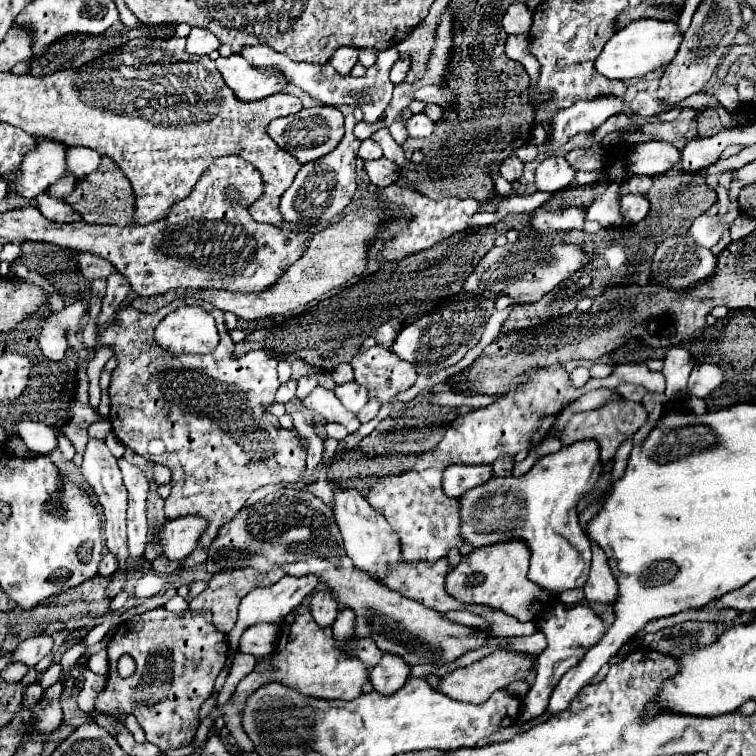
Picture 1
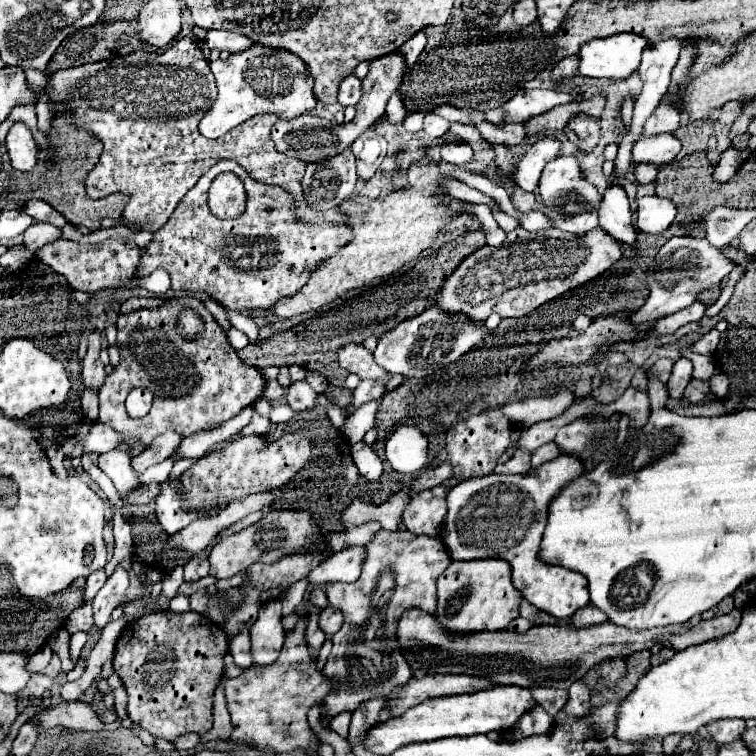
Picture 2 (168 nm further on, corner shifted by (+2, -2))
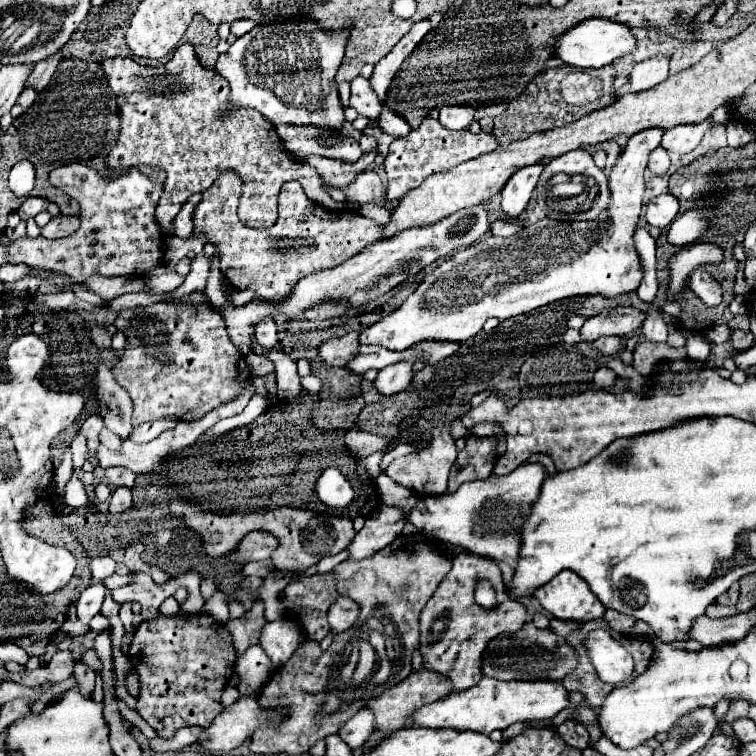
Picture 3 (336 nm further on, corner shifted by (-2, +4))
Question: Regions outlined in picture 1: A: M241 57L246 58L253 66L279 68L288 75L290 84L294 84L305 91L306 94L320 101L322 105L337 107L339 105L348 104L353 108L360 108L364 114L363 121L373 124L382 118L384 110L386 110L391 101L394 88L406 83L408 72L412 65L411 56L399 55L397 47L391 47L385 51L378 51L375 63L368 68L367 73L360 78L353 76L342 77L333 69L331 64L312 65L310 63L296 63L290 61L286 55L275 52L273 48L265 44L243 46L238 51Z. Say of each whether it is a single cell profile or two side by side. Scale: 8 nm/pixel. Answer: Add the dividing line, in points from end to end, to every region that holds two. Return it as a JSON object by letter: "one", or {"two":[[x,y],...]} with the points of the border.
{"A":{"two":[[399,56],[389,73],[389,79],[395,87]]}}

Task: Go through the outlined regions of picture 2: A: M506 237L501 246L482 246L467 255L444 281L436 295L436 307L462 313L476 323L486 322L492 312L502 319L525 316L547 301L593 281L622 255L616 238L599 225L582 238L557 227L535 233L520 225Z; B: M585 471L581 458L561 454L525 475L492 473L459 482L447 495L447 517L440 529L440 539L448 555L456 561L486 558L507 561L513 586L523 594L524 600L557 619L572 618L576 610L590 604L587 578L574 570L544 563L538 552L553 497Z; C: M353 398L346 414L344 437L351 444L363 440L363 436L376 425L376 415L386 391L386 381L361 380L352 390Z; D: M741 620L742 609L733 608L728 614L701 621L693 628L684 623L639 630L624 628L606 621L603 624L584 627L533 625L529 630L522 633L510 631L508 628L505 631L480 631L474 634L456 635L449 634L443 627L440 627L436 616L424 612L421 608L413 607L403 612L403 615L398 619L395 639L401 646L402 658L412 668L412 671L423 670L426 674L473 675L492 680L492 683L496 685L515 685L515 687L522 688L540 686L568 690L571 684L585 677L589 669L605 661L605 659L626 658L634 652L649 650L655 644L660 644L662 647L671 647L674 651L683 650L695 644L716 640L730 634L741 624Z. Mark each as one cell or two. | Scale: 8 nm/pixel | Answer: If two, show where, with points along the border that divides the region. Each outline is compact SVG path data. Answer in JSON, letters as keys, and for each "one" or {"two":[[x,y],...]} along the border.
{"A":"one","B":"one","C":{"two":[[381,398],[369,400],[349,410]]},"D":"one"}

